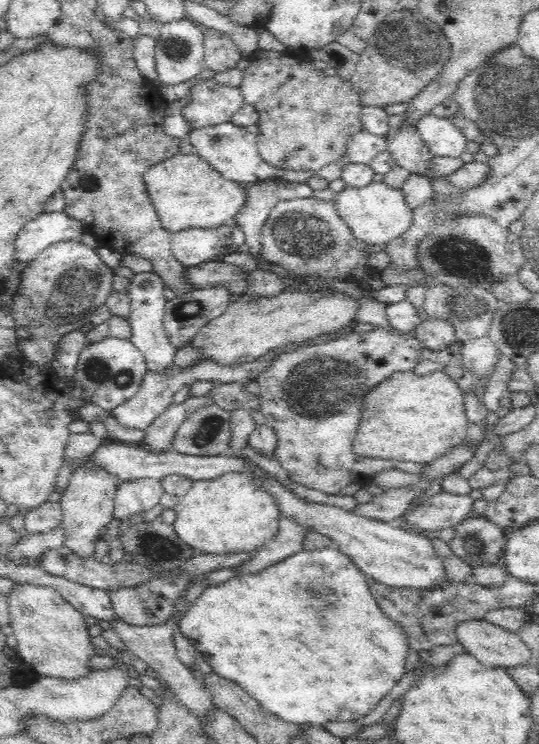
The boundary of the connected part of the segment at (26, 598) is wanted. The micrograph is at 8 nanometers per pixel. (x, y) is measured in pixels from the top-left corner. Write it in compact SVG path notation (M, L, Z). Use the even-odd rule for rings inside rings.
M19 582L5 594L8 605L8 620L17 640L18 659L27 663L37 676L78 678L86 676L86 663L95 655L91 636L81 615L51 586L34 582Z

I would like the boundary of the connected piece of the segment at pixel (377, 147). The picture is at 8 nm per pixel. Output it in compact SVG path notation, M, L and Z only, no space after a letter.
M358 130L350 134L344 154L349 162L368 164L376 154L384 152L384 135Z

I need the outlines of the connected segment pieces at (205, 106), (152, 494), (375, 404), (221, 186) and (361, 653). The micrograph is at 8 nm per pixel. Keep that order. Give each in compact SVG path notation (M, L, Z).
M214 77L196 81L183 98L186 100L186 104L184 104L181 111L181 116L182 118L184 117L188 128L190 128L188 134L198 132L200 129L215 128L215 126L231 122L233 114L238 112L244 103L238 87L224 85L216 81Z
M155 478L122 480L114 496L113 517L124 522L131 515L148 512L162 494L162 483Z
M413 370L400 372L368 394L366 410L363 412L356 437L352 442L352 449L356 455L362 457L422 464L444 455L464 441L467 437L468 424L469 419L465 414L462 391L445 372L434 371L426 375L418 375Z
M178 152L148 167L141 176L144 192L156 209L160 225L169 233L216 229L223 223L232 222L246 196L247 187L221 178L208 162L192 153Z
M335 547L322 550L298 551L288 558L274 562L258 571L249 571L229 578L226 582L206 587L196 598L190 610L182 616L177 626L178 631L198 650L203 660L210 665L220 678L232 681L242 688L248 696L257 700L264 708L277 714L284 722L324 724L325 722L350 722L366 716L398 682L404 674L408 643L402 629L380 612L376 599L370 592L371 581L368 581L359 566L342 550Z

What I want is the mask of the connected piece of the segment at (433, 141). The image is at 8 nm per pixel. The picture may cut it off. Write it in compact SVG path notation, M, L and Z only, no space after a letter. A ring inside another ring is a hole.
M431 112L422 114L415 126L428 147L428 153L434 157L459 157L465 150L468 141L465 134L448 117L439 118Z

